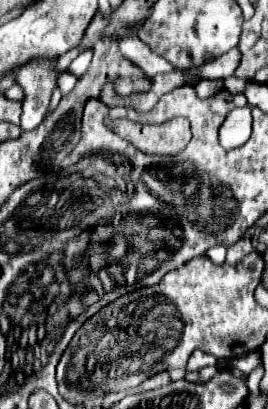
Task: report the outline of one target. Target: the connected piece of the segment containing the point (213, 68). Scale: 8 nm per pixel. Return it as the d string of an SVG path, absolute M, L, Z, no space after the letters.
M233 48L227 54L223 54L223 56L215 58L215 60L209 60L207 64L203 64L199 68L185 70L185 78L187 78L185 84L197 86L201 80L213 80L213 78L225 80L225 78L229 78L233 74L237 64L239 64L239 48Z

